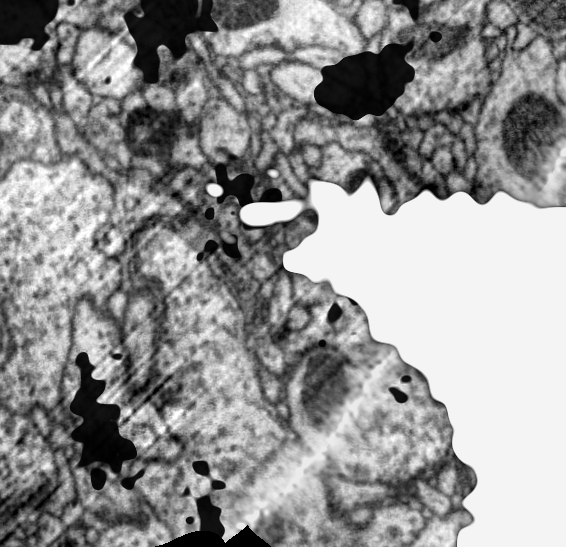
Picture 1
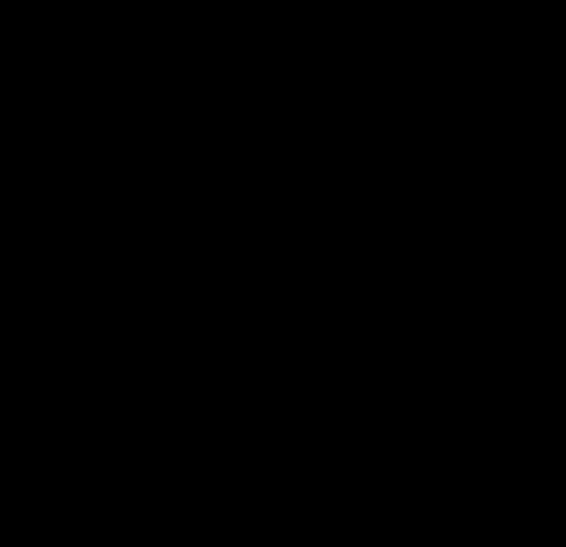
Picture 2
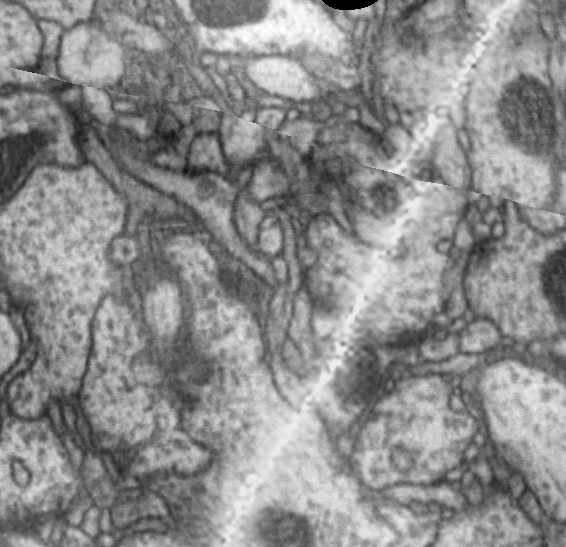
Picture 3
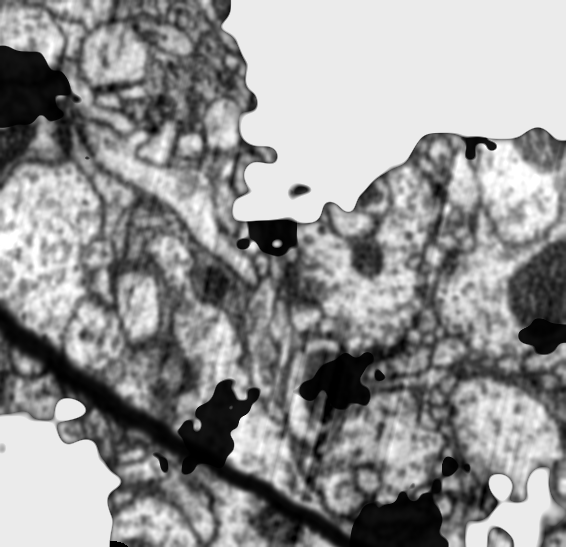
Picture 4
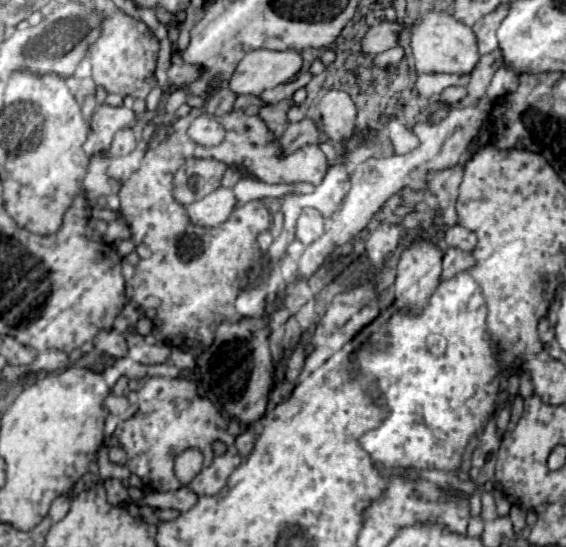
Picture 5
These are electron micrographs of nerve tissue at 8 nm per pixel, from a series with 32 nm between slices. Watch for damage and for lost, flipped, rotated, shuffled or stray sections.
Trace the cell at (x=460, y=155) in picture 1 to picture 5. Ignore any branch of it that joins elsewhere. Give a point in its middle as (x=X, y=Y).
(x=96, y=184)

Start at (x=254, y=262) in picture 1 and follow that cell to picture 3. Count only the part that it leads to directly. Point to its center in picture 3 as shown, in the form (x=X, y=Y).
(x=280, y=266)

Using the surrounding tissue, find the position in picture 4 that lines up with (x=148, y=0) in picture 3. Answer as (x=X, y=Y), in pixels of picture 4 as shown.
(x=170, y=0)

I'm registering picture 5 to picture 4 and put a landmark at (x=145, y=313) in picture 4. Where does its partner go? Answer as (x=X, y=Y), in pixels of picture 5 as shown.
(x=409, y=294)

